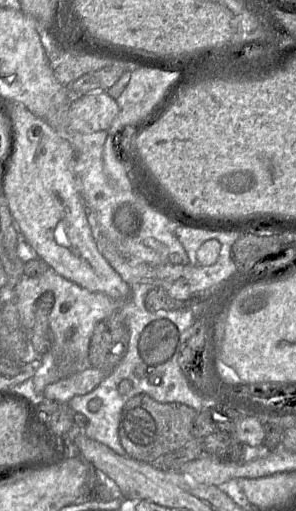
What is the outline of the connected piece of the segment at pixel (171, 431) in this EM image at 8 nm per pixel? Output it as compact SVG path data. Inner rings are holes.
M140 394L126 402L119 424L119 438L126 456L146 463L158 462L164 455L185 445L192 437L192 425L198 412L182 403L161 403L149 395Z

